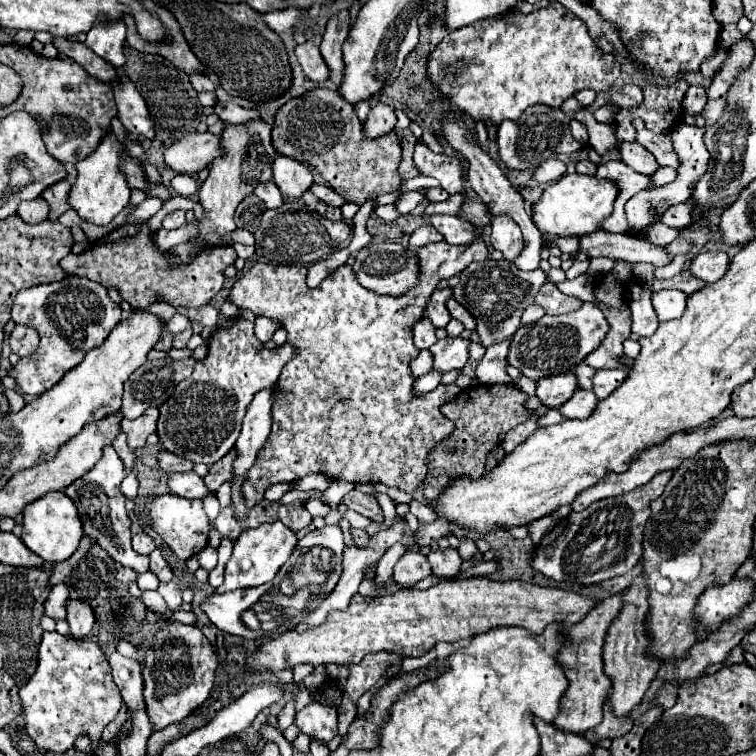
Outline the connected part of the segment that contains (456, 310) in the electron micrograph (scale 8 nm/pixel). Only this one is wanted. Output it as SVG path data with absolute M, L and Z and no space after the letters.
M453 297L449 299L449 303L447 303L447 309L449 309L449 313L451 313L451 317L455 317L457 321L461 321L463 325L465 325L465 329L469 329L469 331L473 331L475 327L477 327L477 319L461 305L461 303L457 303Z

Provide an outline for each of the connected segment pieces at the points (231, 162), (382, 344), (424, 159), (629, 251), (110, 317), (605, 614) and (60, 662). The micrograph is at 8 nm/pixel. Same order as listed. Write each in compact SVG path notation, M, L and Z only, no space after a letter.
M253 119L253 121L247 121L247 123L239 123L239 125L233 125L233 123L225 123L223 127L223 133L221 133L221 157L217 157L211 167L209 167L209 177L201 183L199 187L199 201L203 205L203 209L207 211L207 217L201 219L201 231L199 231L199 237L197 237L197 243L199 245L231 245L231 231L237 229L235 225L235 219L233 219L233 213L237 209L237 205L255 191L255 187L259 183L267 183L273 179L273 159L275 159L275 149L271 145L271 125L265 123L263 119Z
M479 237L471 245L431 243L417 251L421 259L421 283L403 297L379 295L365 289L349 265L339 267L319 287L307 287L307 269L303 265L253 263L231 287L229 301L237 309L249 309L253 315L263 315L279 323L287 332L287 341L297 347L295 359L283 367L273 391L273 427L265 447L257 455L253 471L245 481L245 501L261 501L263 491L273 483L291 483L305 475L327 475L331 479L343 479L349 483L383 483L387 487L413 493L427 477L427 457L439 441L455 431L439 407L453 401L459 393L459 385L439 385L427 395L417 395L413 389L415 377L411 373L411 359L419 355L413 345L409 327L423 317L431 293L439 279L449 279L461 273L473 261L485 261L489 251Z
M415 145L415 167L425 177L435 177L445 191L461 193L463 191L463 167L455 157L445 153L433 153L427 145Z
M597 231L593 235L583 235L579 237L579 251L587 253L589 257L607 257L613 261L645 261L653 263L655 267L669 263L669 255L663 247L649 245L645 239L635 235L631 237L629 233Z
M67 275L61 281L39 283L35 287L21 289L13 303L13 321L33 327L39 333L41 343L39 343L37 353L31 359L19 359L19 363L15 365L13 371L9 371L9 375L13 375L17 379L17 385L23 389L23 393L41 395L47 389L51 389L53 385L57 385L65 377L65 373L69 369L73 369L85 357L85 353L89 349L101 345L107 339L107 335L113 331L113 327L121 321L121 307L111 301L107 289L101 283L95 283L91 279L77 277L77 275Z
M623 591L617 595L609 595L601 599L579 623L567 629L567 645L563 647L563 653L559 657L559 663L565 665L565 673L569 675L569 687L565 695L561 697L561 715L553 721L553 725L561 731L583 735L585 731L597 727L603 719L603 703L609 697L609 677L603 673L603 645L605 635L613 619L619 615L623 605Z
M45 631L39 645L39 659L37 669L29 677L27 685L19 689L19 697L23 703L23 715L25 715L25 731L33 737L33 741L43 751L51 753L65 753L73 747L75 739L79 735L89 735L91 741L99 741L103 729L115 719L119 707L121 707L121 695L113 683L109 661L99 647L99 643L91 639L73 639L65 637L57 631Z

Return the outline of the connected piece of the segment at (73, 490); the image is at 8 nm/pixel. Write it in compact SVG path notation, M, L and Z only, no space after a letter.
M107 445L99 463L89 473L85 473L81 479L77 479L73 485L65 487L65 495L77 505L85 535L95 537L97 543L123 567L131 567L139 573L145 573L149 571L149 557L141 557L131 549L131 531L129 531L131 521L125 511L125 495L121 493L123 477L125 477L123 461L115 453L115 449Z

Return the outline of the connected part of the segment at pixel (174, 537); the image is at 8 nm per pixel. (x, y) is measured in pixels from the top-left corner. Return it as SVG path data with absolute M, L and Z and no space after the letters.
M171 493L159 495L153 501L153 505L151 505L149 517L151 517L155 533L159 533L165 539L165 543L173 549L173 553L181 561L197 555L207 545L207 539L209 539L209 519L207 519L207 515L203 511L201 499L185 499L185 497L177 497L177 495L171 495Z

